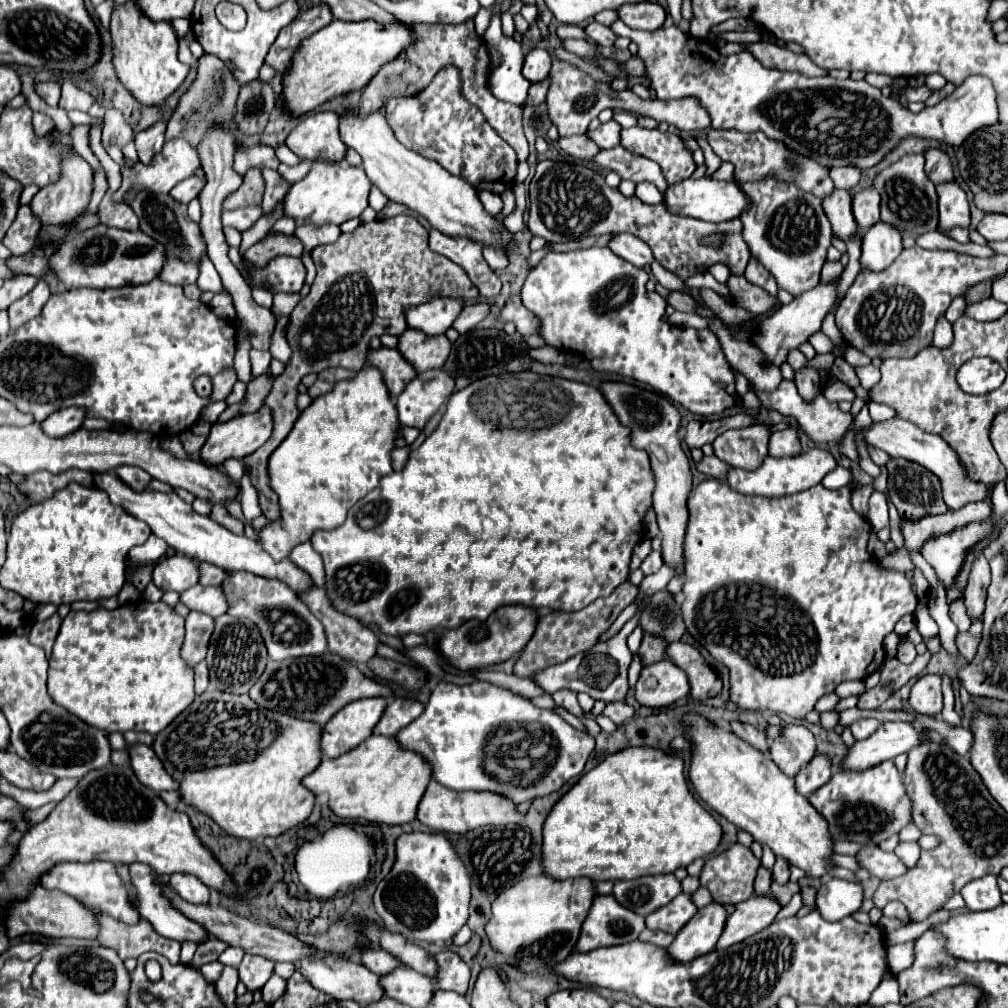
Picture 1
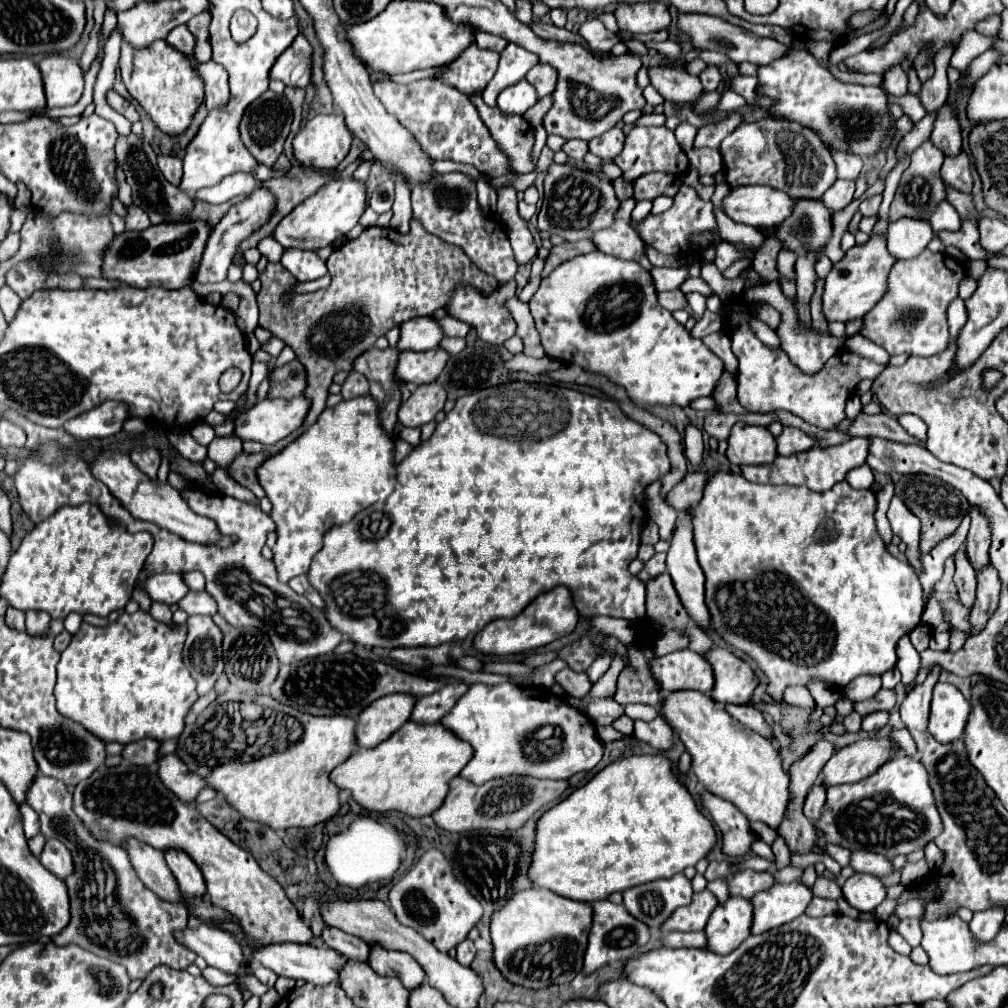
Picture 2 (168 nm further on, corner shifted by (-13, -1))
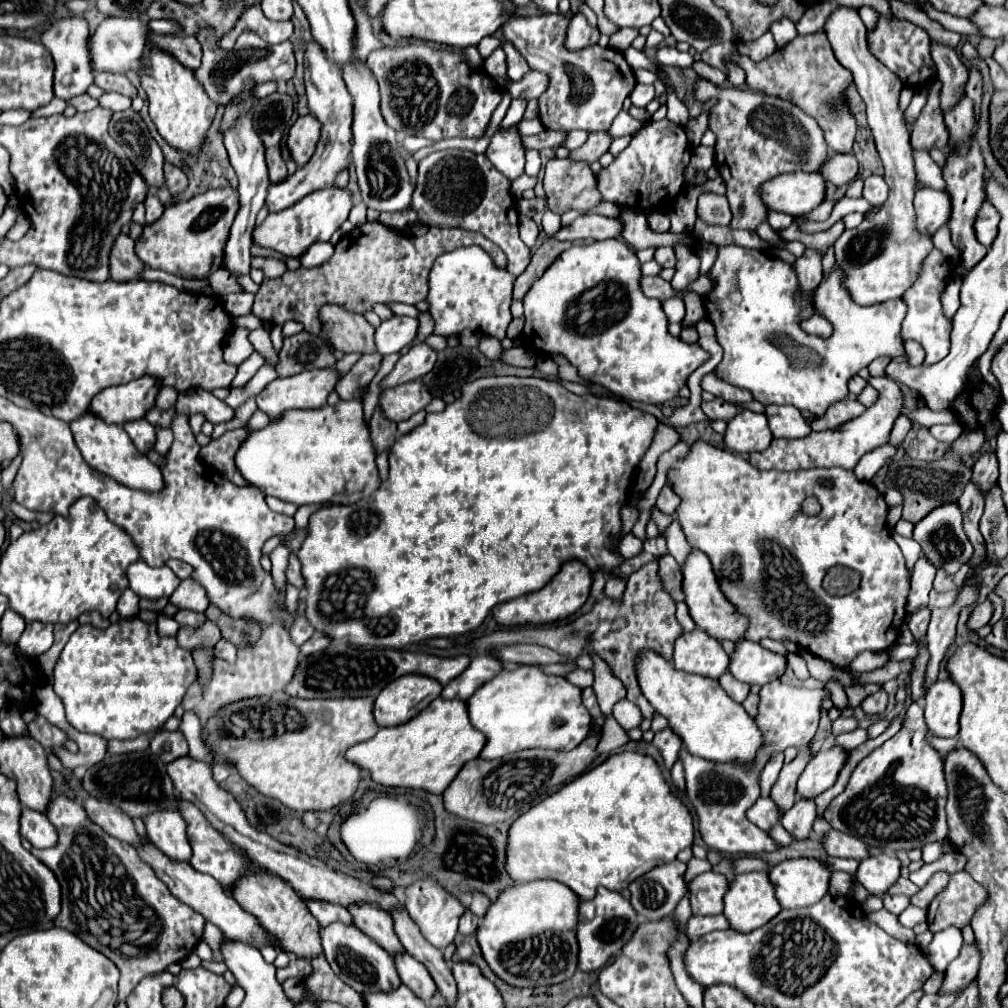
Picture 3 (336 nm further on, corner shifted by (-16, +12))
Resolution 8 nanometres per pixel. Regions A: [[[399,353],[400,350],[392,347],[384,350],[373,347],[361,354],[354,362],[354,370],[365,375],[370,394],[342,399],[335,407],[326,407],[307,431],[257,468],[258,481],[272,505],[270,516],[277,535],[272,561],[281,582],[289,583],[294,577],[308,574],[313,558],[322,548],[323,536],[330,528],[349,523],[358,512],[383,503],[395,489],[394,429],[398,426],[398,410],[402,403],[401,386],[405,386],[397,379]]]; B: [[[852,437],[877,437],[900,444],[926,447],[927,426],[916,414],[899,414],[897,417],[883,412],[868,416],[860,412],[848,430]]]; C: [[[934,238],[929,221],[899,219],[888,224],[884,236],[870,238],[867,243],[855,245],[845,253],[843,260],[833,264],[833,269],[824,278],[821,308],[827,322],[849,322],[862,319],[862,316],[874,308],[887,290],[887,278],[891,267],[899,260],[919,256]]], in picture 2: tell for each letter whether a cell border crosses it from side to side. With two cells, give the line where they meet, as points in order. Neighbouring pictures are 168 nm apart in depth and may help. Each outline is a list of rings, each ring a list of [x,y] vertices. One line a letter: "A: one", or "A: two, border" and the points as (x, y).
A: two, border (370, 392), (378, 403), (377, 407), (382, 427), (393, 436)
B: two, border (896, 417), (896, 420), (905, 429), (924, 440)
C: two, border (884, 236), (885, 247), (888, 253), (896, 260)

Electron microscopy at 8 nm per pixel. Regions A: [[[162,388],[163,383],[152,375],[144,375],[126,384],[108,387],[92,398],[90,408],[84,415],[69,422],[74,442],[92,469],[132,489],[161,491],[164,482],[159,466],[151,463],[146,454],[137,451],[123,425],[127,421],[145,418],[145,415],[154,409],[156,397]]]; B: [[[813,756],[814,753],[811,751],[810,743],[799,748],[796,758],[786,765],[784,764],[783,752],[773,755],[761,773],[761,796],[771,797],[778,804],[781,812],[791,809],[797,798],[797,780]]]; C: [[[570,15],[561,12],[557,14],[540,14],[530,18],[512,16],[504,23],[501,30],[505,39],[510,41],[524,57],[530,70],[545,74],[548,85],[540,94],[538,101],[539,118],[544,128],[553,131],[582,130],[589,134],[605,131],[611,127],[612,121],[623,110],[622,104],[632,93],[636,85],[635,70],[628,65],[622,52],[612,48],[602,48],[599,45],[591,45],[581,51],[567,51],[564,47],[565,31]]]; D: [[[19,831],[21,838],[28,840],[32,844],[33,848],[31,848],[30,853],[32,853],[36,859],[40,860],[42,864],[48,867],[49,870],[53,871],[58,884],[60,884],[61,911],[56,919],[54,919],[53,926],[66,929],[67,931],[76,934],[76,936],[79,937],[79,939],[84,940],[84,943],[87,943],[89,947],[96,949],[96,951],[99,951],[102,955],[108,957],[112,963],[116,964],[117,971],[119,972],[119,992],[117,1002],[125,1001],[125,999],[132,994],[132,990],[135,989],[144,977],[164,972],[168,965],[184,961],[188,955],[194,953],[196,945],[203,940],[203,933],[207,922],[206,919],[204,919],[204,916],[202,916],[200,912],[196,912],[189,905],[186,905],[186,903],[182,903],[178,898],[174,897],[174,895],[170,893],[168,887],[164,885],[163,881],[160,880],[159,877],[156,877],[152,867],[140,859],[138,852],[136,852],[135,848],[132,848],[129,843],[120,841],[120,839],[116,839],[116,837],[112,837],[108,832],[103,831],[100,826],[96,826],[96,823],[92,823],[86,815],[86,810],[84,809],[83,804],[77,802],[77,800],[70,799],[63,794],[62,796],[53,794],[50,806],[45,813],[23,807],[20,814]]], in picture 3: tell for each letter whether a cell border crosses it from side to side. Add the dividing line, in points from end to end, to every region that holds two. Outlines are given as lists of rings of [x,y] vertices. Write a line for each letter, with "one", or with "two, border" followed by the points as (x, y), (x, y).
A: two, border (89, 410), (108, 423), (120, 424), (122, 426)
B: two, border (784, 764), (771, 787), (770, 796)
C: one
D: two, border (45, 813), (55, 828), (56, 842), (50, 847), (33, 848)

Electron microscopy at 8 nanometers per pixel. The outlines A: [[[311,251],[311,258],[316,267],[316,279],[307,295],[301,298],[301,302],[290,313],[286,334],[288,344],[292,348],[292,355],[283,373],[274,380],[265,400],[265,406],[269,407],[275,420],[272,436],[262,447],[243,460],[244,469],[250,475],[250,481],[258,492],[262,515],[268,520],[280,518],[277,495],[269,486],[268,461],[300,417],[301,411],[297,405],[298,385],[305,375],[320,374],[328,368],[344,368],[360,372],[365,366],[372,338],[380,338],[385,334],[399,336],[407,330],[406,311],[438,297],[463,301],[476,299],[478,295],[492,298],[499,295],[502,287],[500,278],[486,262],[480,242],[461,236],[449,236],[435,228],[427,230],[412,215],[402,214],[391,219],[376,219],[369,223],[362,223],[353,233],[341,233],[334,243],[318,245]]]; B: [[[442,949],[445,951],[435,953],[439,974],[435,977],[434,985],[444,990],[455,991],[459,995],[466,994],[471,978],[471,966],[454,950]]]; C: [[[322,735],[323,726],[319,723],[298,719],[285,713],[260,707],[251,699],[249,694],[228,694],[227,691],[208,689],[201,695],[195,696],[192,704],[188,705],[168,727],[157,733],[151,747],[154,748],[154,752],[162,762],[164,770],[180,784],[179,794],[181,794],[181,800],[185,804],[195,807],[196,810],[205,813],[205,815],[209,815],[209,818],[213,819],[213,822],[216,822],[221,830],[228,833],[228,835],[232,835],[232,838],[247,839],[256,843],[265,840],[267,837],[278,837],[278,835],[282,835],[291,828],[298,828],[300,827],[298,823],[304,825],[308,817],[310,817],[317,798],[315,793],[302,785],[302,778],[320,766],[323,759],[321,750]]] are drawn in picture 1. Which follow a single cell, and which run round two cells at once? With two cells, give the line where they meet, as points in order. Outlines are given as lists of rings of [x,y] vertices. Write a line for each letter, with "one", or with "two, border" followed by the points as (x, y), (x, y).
A: two, border (429, 230), (427, 244), (455, 262), (467, 274), (479, 294)
B: one
C: one

